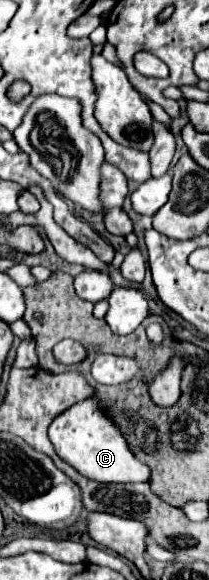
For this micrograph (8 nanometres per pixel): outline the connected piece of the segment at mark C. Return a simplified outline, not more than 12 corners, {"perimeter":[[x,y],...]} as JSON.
{"perimeter":[[87,399],[49,425],[61,461],[97,483],[149,479],[149,467]]}

